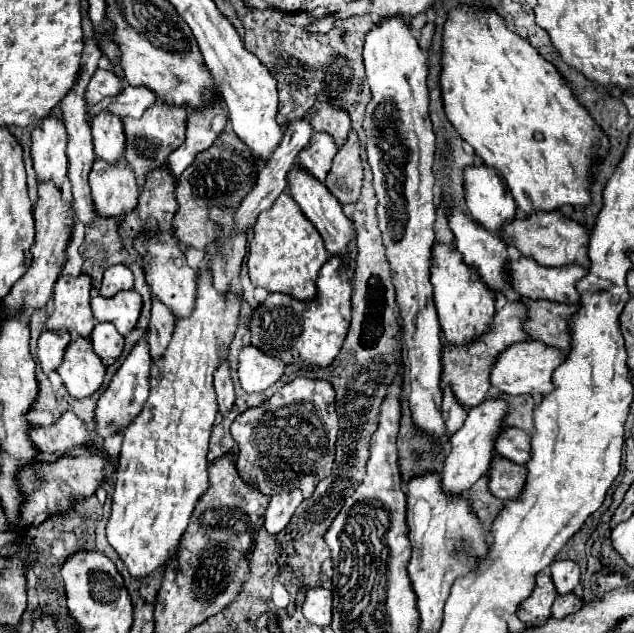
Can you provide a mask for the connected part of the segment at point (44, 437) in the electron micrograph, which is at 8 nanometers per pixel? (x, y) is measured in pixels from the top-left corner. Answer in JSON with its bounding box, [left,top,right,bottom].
[30,412,88,454]

